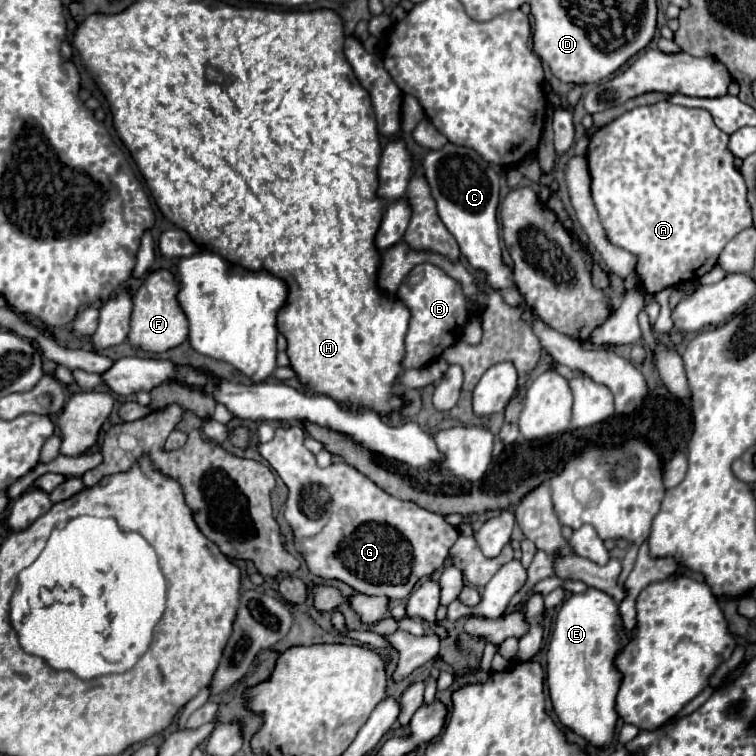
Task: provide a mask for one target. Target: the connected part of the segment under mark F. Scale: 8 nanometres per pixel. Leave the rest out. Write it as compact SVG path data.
M159 269L145 277L143 285L133 295L133 313L131 313L131 331L129 343L135 349L151 351L151 353L165 353L187 339L189 325L185 321L185 313L177 305L177 281L171 271Z

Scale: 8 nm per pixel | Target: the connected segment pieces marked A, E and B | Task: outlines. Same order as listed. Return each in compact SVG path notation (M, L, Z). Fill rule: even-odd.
M659 101L653 105L643 105L643 107L635 107L623 115L619 115L615 121L599 127L591 137L589 137L589 147L587 147L587 165L589 165L589 175L591 175L591 197L593 203L597 207L599 213L599 221L607 233L607 239L633 253L637 257L637 277L639 277L639 285L643 287L645 293L655 295L665 287L673 287L677 283L683 281L691 281L691 279L699 279L701 275L705 275L707 271L711 271L717 265L719 253L723 251L723 247L727 245L729 239L733 239L739 231L753 227L753 215L751 215L751 205L747 201L747 185L743 175L739 173L739 169L733 165L733 153L727 147L729 143L729 135L723 133L715 123L713 117L707 109L695 109L695 107L681 107L681 105L673 105L669 101Z
M587 587L583 593L571 593L563 601L549 641L547 687L553 709L565 727L601 749L613 741L617 723L615 697L623 679L615 667L615 657L629 641L631 635L623 627L617 601L595 587Z
M421 263L411 269L403 279L395 295L411 313L409 331L405 337L405 359L401 361L403 369L421 369L433 359L439 359L441 353L457 343L463 335L463 327L469 319L467 301L461 293L461 285L445 275L437 265Z

